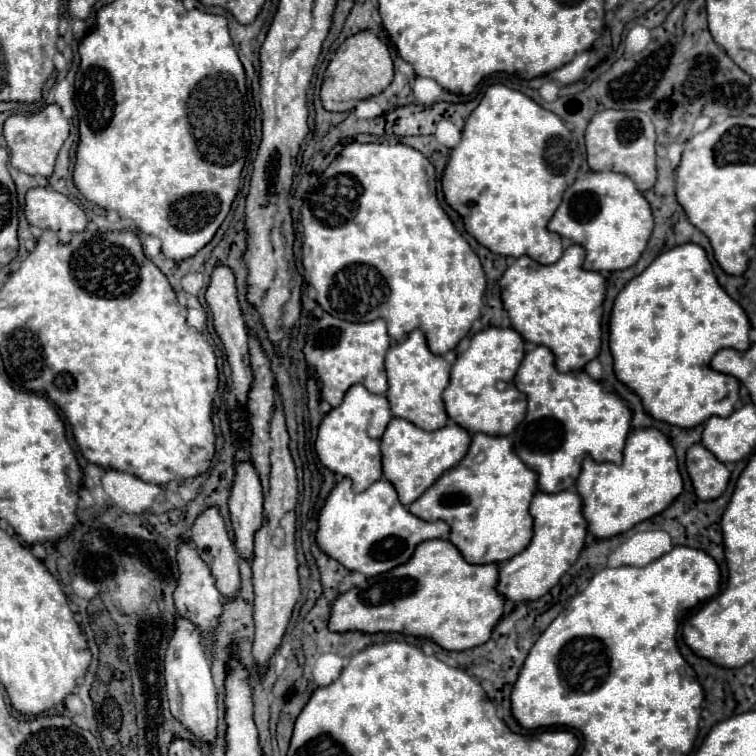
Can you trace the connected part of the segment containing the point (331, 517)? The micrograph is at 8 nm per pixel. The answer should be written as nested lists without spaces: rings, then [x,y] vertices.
[[[342,478],[318,514],[316,542],[320,550],[326,556],[334,556],[346,570],[364,576],[378,576],[404,564],[420,542],[434,538],[448,538],[448,524],[424,522],[410,514],[408,508],[398,502],[396,490],[388,480],[378,480],[368,490],[356,494],[352,492],[350,478]]]

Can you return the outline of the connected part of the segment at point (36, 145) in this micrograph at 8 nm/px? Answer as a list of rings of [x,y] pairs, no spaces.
[[[56,102],[44,106],[40,112],[34,112],[34,114],[8,116],[4,122],[4,138],[10,148],[10,164],[26,174],[50,176],[54,170],[58,150],[68,138],[68,132],[70,132],[70,124],[62,116],[60,106]]]

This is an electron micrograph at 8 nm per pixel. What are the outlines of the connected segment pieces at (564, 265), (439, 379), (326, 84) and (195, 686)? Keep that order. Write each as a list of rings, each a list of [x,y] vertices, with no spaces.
[[[576,244],[568,246],[562,258],[542,266],[528,256],[520,256],[500,278],[502,304],[510,316],[512,328],[532,344],[542,344],[554,352],[558,372],[574,372],[594,360],[602,344],[602,302],[606,280],[598,272],[582,270],[584,250]]]
[[[420,330],[408,334],[404,342],[394,344],[386,352],[386,376],[388,376],[388,392],[386,398],[390,402],[392,416],[404,418],[414,426],[432,432],[446,426],[448,416],[442,402],[442,390],[450,380],[450,364],[428,350],[426,338]]]
[[[370,30],[358,32],[344,40],[344,44],[336,50],[334,58],[330,60],[324,72],[320,88],[322,106],[330,112],[350,112],[360,100],[384,92],[384,88],[392,82],[392,78],[394,78],[394,68],[386,44]]]
[[[176,616],[174,634],[168,642],[166,652],[166,692],[170,700],[172,714],[188,726],[194,736],[200,736],[204,742],[214,740],[216,736],[216,722],[218,722],[218,708],[216,708],[216,688],[210,674],[210,660],[202,648],[202,636],[190,620],[184,616]]]

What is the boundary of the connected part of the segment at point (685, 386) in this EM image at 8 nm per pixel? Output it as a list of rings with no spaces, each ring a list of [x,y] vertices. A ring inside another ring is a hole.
[[[682,244],[662,252],[642,274],[632,278],[616,296],[610,312],[610,352],[616,378],[640,396],[646,414],[678,428],[694,428],[710,416],[730,416],[738,402],[738,380],[710,368],[712,356],[722,348],[748,350],[750,322],[746,312],[720,288],[712,264],[698,244]]]

